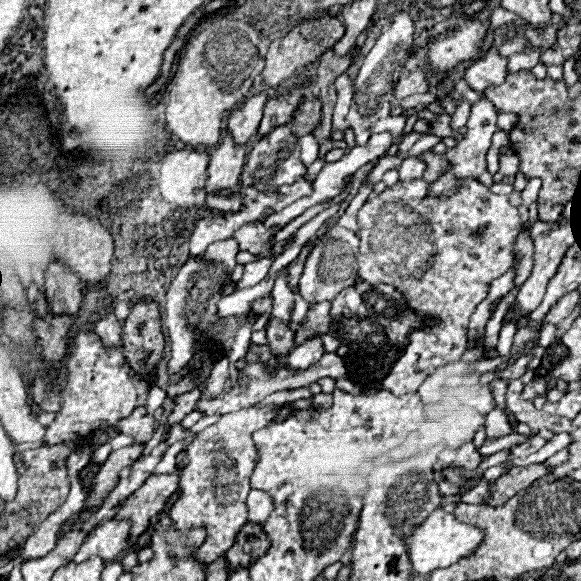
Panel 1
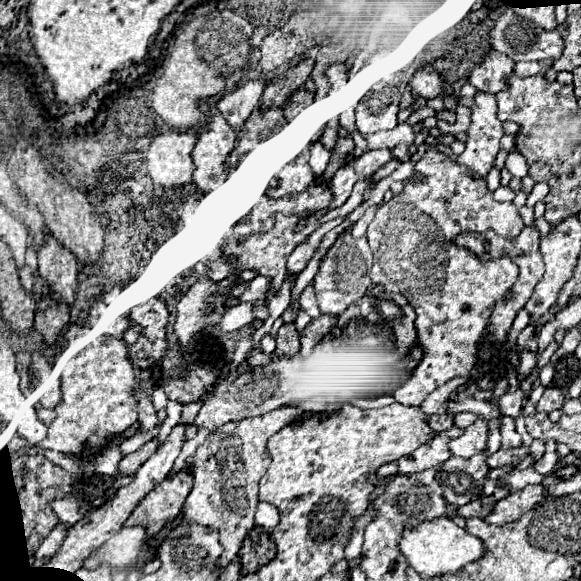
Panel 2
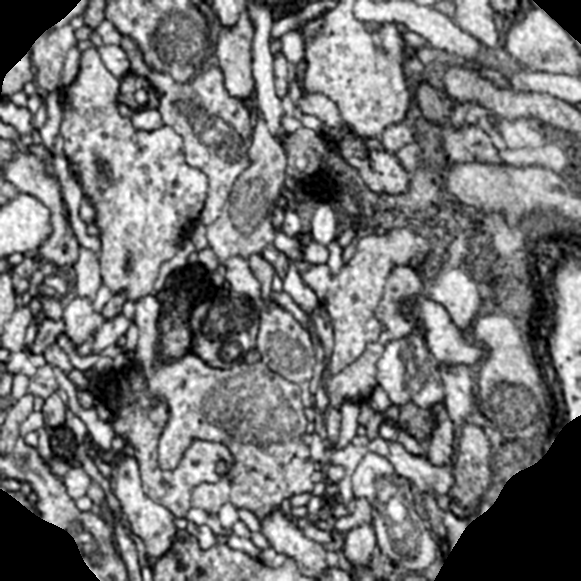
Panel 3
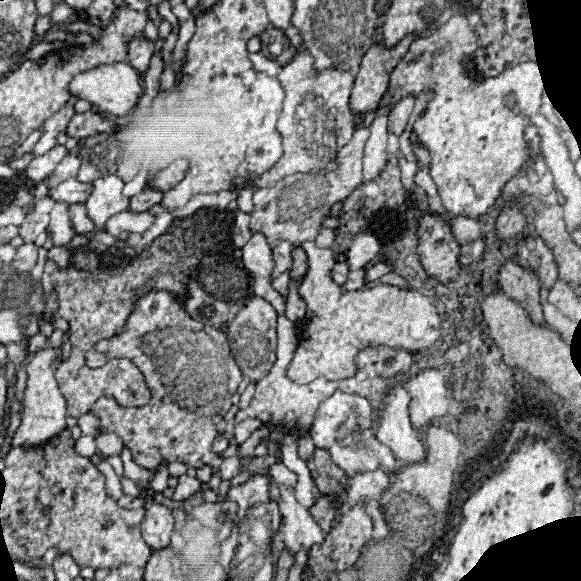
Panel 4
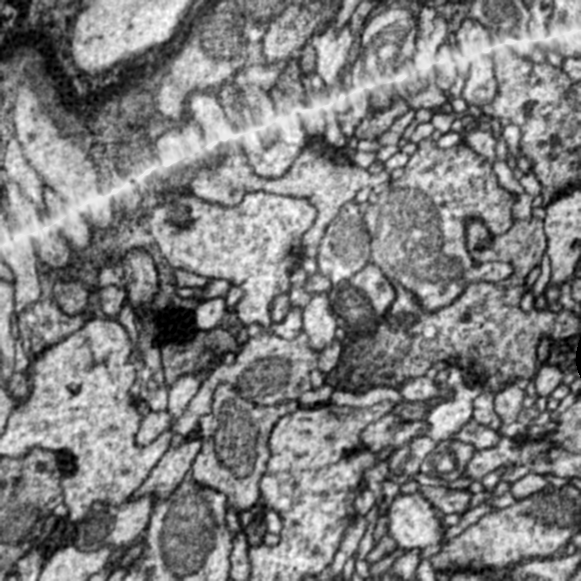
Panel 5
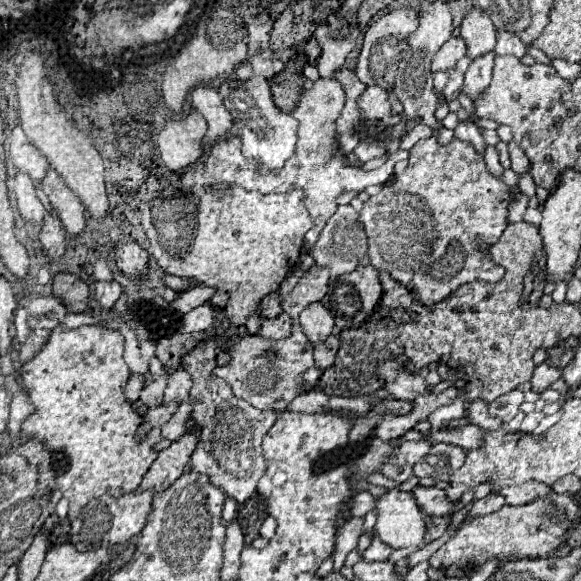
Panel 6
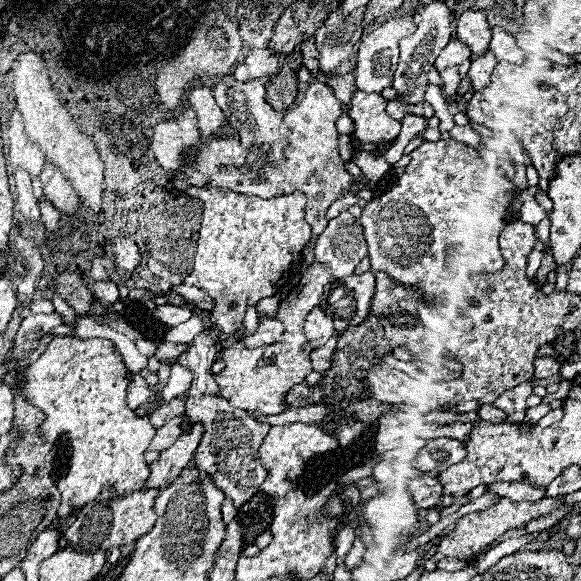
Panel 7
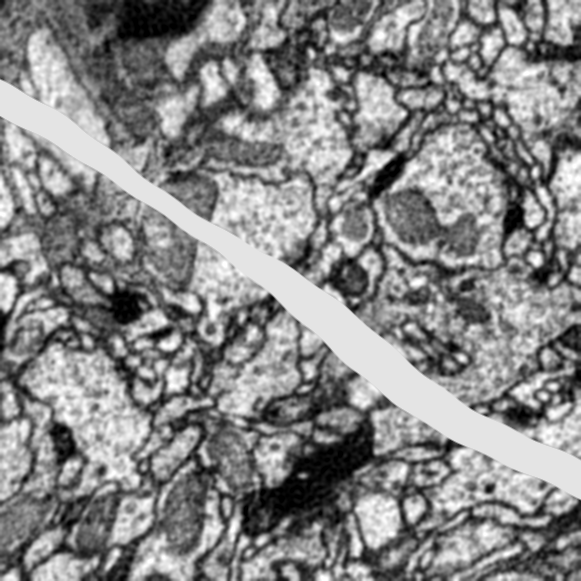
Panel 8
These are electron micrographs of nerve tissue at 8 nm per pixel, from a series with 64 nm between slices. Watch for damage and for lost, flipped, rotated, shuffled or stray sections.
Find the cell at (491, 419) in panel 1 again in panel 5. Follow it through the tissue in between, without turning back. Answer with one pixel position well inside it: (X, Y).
(509, 401)

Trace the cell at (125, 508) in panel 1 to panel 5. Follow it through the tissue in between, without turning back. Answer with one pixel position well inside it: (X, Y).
(165, 476)

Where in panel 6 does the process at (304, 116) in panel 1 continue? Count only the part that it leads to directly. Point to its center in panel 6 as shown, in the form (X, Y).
(287, 88)

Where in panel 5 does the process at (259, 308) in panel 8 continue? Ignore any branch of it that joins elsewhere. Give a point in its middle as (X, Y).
(280, 308)

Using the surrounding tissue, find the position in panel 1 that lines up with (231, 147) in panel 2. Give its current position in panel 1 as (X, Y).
(241, 157)

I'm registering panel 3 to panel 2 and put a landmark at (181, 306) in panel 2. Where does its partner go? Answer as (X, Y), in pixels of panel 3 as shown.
(363, 199)

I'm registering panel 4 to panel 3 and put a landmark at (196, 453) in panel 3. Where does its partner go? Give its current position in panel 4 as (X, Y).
(121, 371)

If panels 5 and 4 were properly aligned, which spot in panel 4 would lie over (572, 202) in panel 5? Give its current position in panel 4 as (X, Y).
(41, 439)

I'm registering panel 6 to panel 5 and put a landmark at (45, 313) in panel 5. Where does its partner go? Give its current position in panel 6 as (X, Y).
(40, 315)

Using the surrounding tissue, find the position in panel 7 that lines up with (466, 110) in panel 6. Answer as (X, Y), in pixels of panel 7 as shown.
(464, 117)

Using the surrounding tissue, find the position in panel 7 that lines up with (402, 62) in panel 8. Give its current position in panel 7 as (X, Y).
(394, 79)

